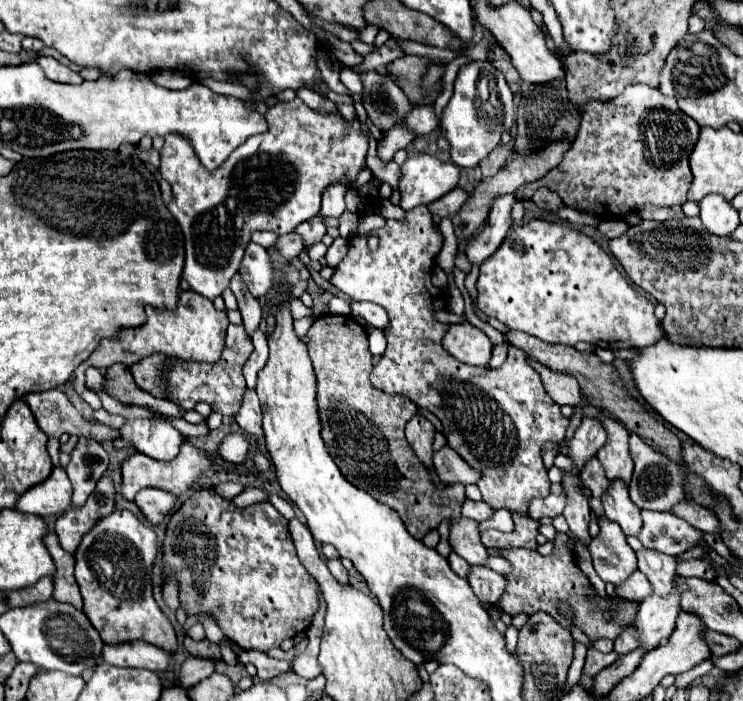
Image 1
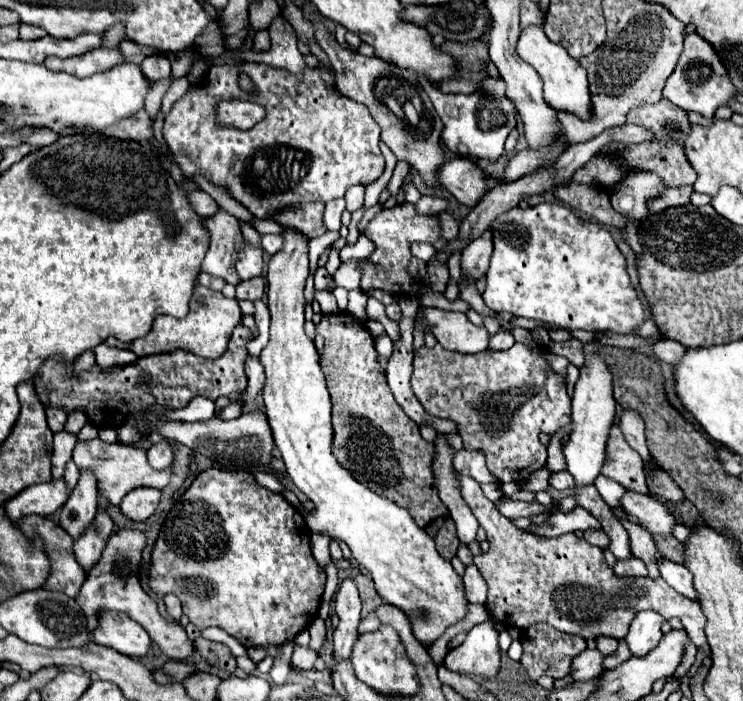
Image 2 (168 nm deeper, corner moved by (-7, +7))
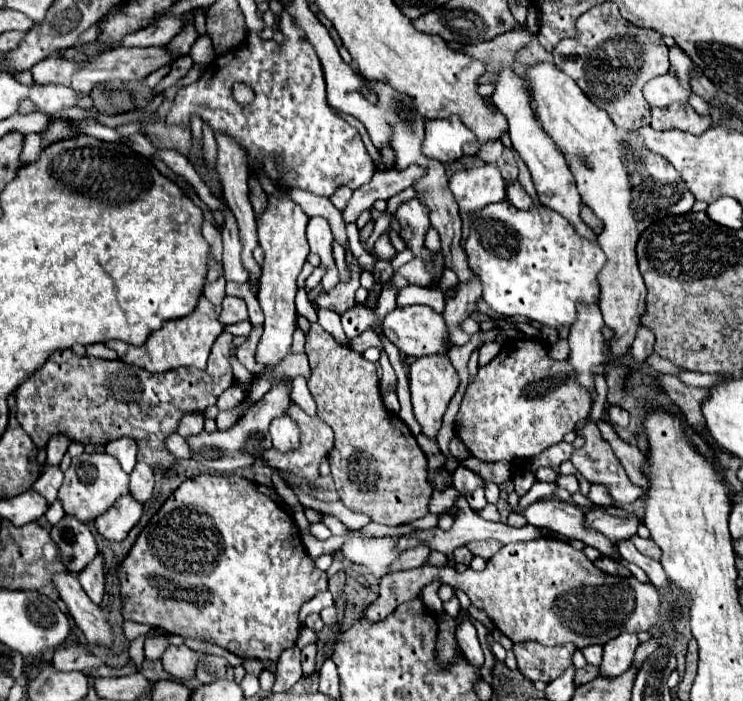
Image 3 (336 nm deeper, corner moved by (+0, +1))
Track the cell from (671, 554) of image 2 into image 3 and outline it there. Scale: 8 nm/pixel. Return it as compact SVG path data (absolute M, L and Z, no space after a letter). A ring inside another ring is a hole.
M633 536L633 538L629 538L635 546L637 546L637 550L641 552L641 554L647 554L649 558L655 558L655 560L659 560L661 558L661 550L659 550L659 546L649 538L649 540L645 540L645 538L639 538L639 536Z

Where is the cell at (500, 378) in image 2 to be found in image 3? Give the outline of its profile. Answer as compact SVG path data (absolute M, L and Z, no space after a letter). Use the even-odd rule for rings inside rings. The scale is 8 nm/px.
M511 338L507 346L467 386L455 432L479 460L531 458L563 440L591 410L591 396L577 382L577 372L567 360L553 360L545 342Z

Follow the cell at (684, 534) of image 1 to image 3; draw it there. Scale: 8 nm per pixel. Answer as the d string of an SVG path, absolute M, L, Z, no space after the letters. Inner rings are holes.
M591 484L587 498L589 498L595 506L611 506L611 504L613 504L613 500L609 500L609 492L607 492L605 486L601 486L601 484Z

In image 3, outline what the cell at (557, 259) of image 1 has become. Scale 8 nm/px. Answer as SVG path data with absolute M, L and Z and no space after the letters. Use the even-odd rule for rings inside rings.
M507 200L487 204L485 208L475 212L469 224L465 254L469 258L469 268L479 276L483 284L483 300L499 314L527 316L543 326L561 328L563 324L573 324L577 302L599 302L597 272L605 264L603 250L597 242L589 242L577 236L573 226L569 226L569 222L551 208L535 206L527 212L521 212Z

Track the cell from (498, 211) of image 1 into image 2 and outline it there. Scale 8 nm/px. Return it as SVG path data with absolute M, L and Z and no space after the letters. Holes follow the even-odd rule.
M486 230L462 250L462 274L466 274L472 280L484 276L488 270L492 250L494 250L492 232Z

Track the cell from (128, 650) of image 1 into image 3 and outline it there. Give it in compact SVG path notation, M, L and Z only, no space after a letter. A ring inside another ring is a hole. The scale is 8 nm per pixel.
M59 572L53 576L53 586L59 592L59 598L65 602L69 614L73 616L75 624L83 630L85 638L89 642L107 644L113 638L111 626L103 616L103 610L99 606L93 606L81 584L77 582L75 574L71 572Z

